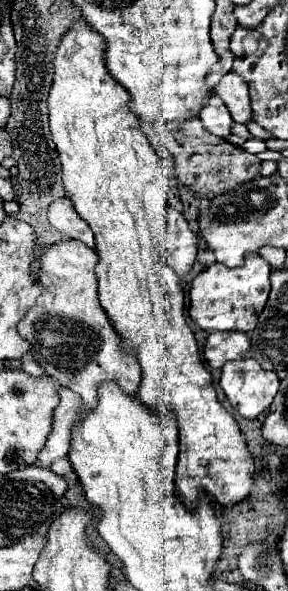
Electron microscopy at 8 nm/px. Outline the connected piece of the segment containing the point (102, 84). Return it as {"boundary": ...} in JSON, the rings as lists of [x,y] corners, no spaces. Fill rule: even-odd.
{"boundary":[[[80,17],[58,43],[54,59],[54,81],[48,95],[50,133],[60,155],[64,189],[78,215],[90,225],[96,235],[96,253],[100,255],[100,261],[96,265],[100,303],[106,309],[116,331],[120,331],[124,347],[136,353],[142,367],[142,383],[136,397],[140,401],[146,401],[146,405],[156,407],[160,413],[168,409],[176,411],[180,431],[180,453],[176,465],[178,495],[182,497],[186,507],[194,507],[198,501],[198,491],[204,489],[220,505],[232,507],[252,493],[254,461],[246,449],[246,439],[240,433],[238,423],[220,405],[212,385],[212,375],[204,367],[194,333],[186,325],[185,294],[181,285],[183,277],[178,277],[166,263],[164,249],[164,239],[170,233],[168,218],[166,221],[170,192],[168,169],[162,167],[128,103],[128,89],[122,87],[106,67],[106,39],[98,31],[94,31],[94,27],[90,27],[84,17]]]}

